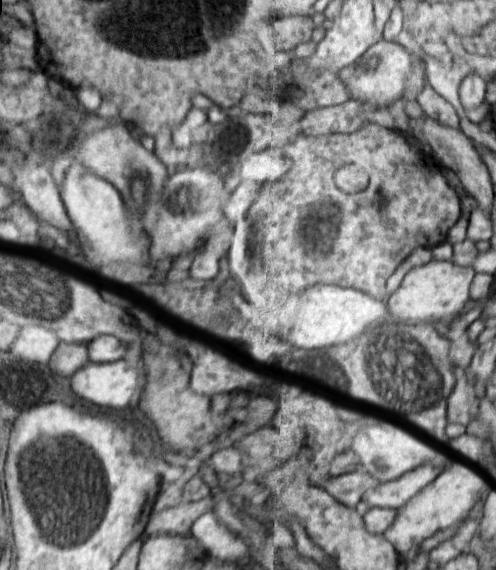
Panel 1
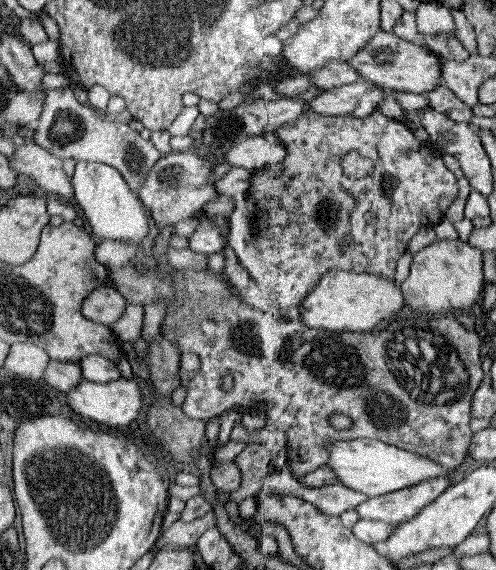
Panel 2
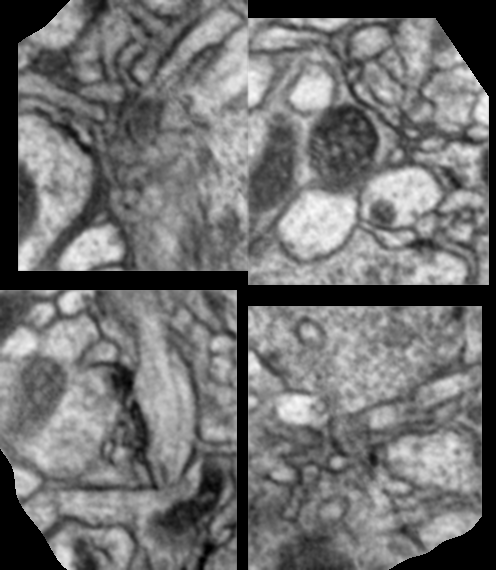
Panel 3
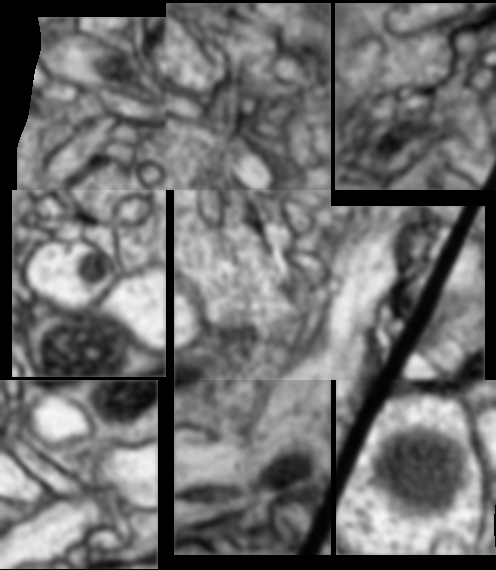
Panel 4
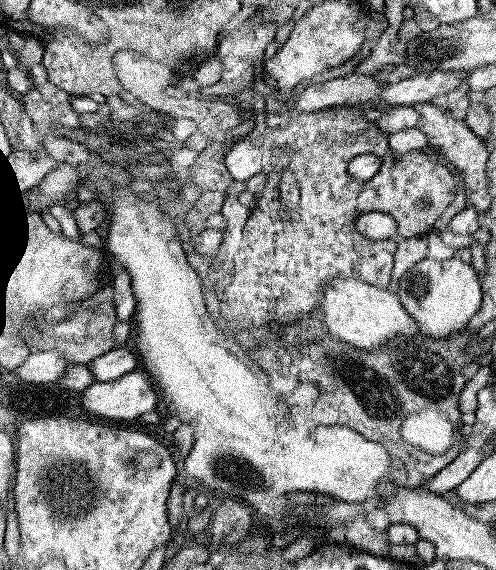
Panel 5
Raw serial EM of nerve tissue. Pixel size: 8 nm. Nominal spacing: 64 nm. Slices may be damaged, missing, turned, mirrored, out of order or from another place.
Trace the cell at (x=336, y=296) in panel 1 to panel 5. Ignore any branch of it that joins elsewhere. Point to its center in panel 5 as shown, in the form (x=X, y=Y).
(x=358, y=315)

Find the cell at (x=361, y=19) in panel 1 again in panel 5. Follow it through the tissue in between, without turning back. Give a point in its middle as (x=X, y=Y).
(x=325, y=37)

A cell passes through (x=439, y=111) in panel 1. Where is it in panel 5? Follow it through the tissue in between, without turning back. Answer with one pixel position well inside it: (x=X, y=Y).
(x=456, y=104)

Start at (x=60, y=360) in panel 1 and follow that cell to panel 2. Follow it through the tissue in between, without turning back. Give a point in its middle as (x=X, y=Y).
(x=61, y=377)

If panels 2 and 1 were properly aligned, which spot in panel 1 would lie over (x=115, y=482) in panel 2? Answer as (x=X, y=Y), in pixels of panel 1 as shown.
(x=109, y=469)

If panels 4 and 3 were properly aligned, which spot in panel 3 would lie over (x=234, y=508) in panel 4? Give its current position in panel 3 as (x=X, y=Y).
(x=167, y=63)

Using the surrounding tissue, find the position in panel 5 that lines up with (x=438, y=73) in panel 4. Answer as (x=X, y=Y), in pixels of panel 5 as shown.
(x=60, y=78)

